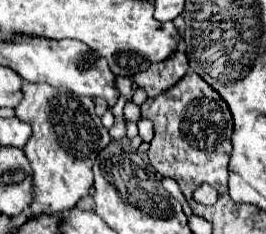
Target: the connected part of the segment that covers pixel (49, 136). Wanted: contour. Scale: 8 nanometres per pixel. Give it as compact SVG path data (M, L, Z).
M22 83L22 93L24 99L18 103L16 117L20 121L26 121L32 127L32 135L28 139L28 143L22 147L22 151L26 153L26 159L30 161L30 167L34 171L34 179L32 179L32 193L34 193L34 201L32 201L32 213L34 215L42 215L42 213L62 213L62 211L70 211L72 207L76 207L76 203L88 195L90 187L92 187L92 163L98 155L98 151L102 151L112 137L108 135L108 129L104 129L100 117L94 111L94 99L92 97L78 97L72 91L66 89L54 89L50 85L34 85L34 83Z

